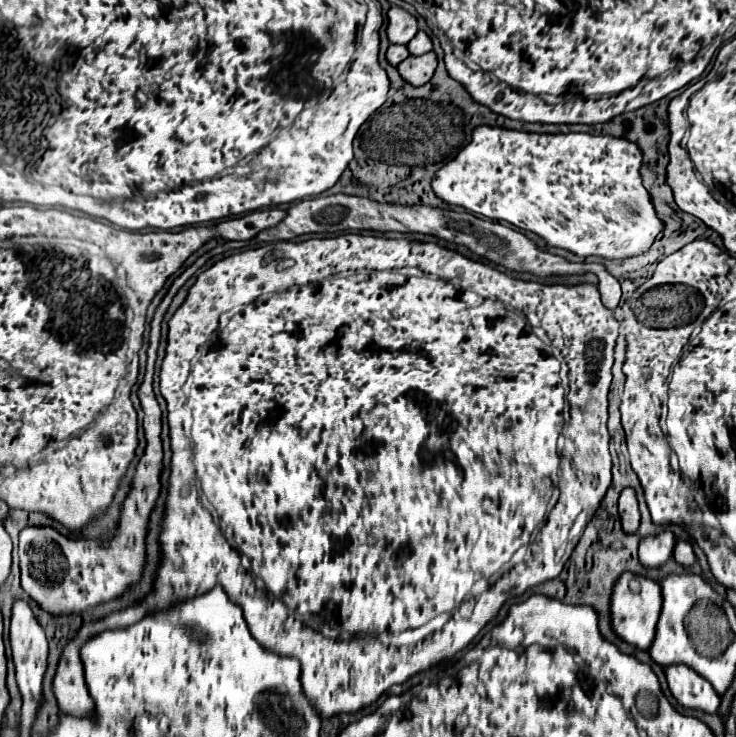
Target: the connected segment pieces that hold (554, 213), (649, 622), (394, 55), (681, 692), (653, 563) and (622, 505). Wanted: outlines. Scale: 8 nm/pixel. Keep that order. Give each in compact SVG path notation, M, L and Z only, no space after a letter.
M480 125L472 131L470 143L436 171L432 189L436 197L452 207L470 209L470 213L496 221L508 221L514 227L536 233L550 247L562 247L580 257L594 255L604 259L628 259L646 253L656 235L664 231L664 223L652 205L652 195L642 183L642 161L642 149L626 137L528 133Z
M624 573L624 577L620 577L612 593L612 623L618 637L622 637L626 643L636 645L638 649L648 649L656 637L660 611L662 611L660 583L634 573Z
M390 45L390 47L388 47L388 53L386 53L390 65L398 65L398 63L404 61L408 55L410 55L410 51L406 49L406 45Z
M670 665L666 667L668 687L676 701L690 709L702 709L706 713L716 713L720 707L720 695L712 689L712 685L698 675L688 665Z
M664 531L654 537L644 537L640 543L640 561L644 567L662 567L672 559L676 537L672 531Z
M626 487L620 495L618 501L618 509L620 509L620 521L622 521L622 529L626 533L636 533L638 525L640 525L640 511L638 511L638 499L636 499L636 491L632 487Z

